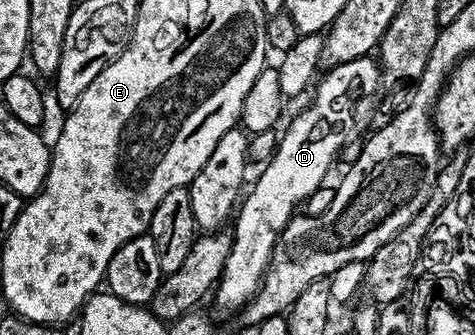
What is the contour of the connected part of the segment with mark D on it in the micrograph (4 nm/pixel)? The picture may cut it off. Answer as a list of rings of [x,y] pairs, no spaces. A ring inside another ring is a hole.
[[[372,56],[360,57],[351,63],[336,65],[326,73],[329,74],[325,79],[318,82],[313,102],[290,123],[286,133],[280,134],[277,154],[260,170],[261,178],[244,196],[237,217],[239,221],[233,230],[233,247],[221,272],[221,280],[215,286],[215,298],[221,309],[236,312],[249,304],[261,287],[273,249],[289,220],[306,198],[326,184],[325,176],[333,160],[340,158],[345,146],[354,140],[353,132],[368,130],[374,124],[373,112],[377,109],[377,92],[383,78],[380,64]]]

